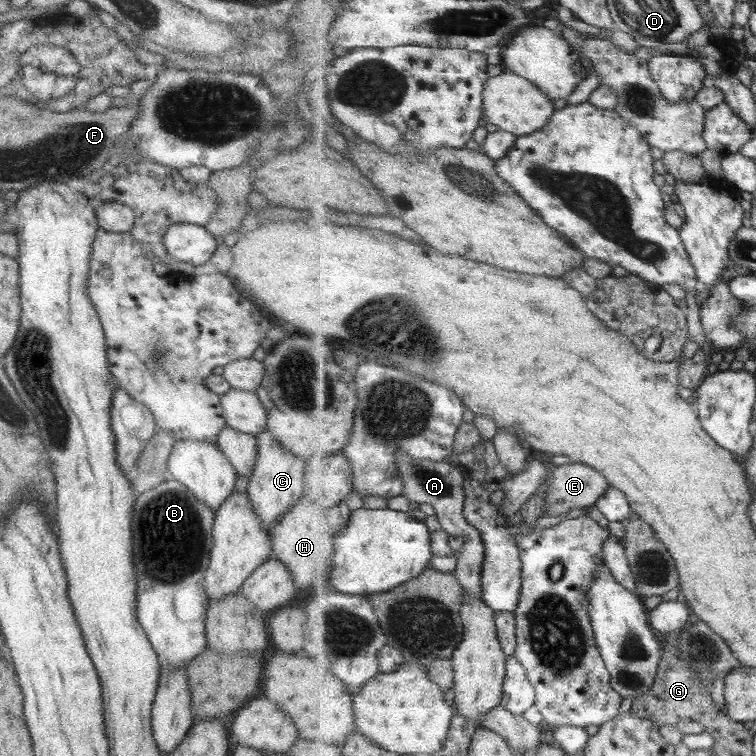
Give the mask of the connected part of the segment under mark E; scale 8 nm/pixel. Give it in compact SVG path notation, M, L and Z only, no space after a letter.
M577 462L553 465L546 486L548 491L543 494L547 505L538 512L547 516L550 513L559 514L566 509L596 506L609 487L607 477L591 465Z

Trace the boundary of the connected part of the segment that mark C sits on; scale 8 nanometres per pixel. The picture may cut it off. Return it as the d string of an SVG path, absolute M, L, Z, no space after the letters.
M263 428L261 432L257 436L255 436L256 440L256 456L255 456L255 462L253 462L253 468L250 474L247 478L247 488L246 488L246 496L247 500L249 500L249 504L251 504L251 510L255 512L255 515L257 518L259 518L260 524L267 529L267 534L269 534L269 529L272 528L272 525L275 525L275 521L279 521L281 517L284 516L284 513L287 512L289 508L291 508L291 504L295 504L299 498L303 496L303 479L304 479L304 468L305 468L305 462L299 458L299 456L293 456L291 452L287 452L283 446L279 442L271 436L270 432L267 432L266 428Z

